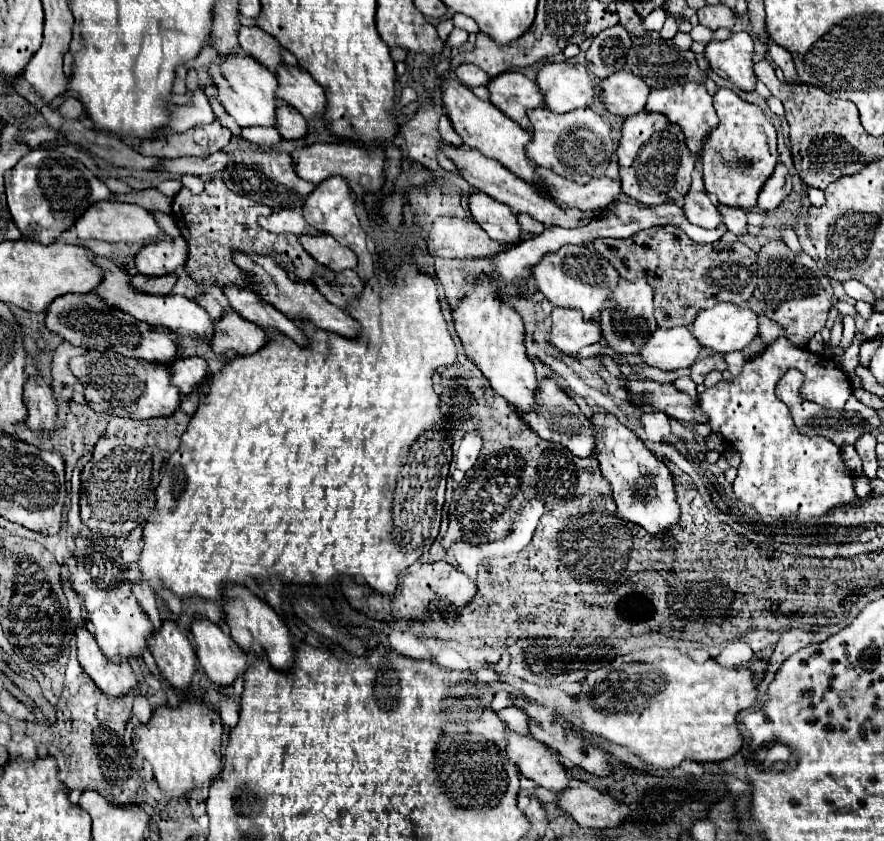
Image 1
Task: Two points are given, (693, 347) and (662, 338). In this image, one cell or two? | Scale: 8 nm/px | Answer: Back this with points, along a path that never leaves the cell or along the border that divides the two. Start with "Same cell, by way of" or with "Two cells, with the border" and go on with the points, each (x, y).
Same cell, by way of (682, 350)

